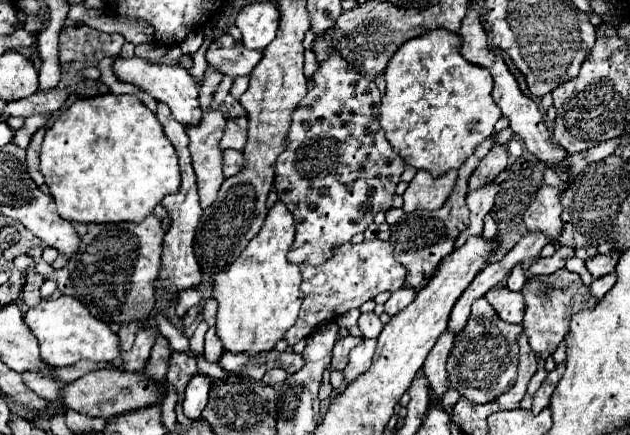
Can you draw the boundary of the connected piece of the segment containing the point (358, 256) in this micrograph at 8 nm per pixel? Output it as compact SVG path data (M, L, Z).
M361 241L361 243L345 243L333 249L329 261L309 267L301 263L301 291L303 291L303 305L295 325L285 333L285 341L293 347L297 341L305 339L317 325L325 321L333 321L339 315L361 307L367 299L373 299L381 291L397 291L403 287L405 281L405 267L395 261L391 255L393 247L389 241Z

